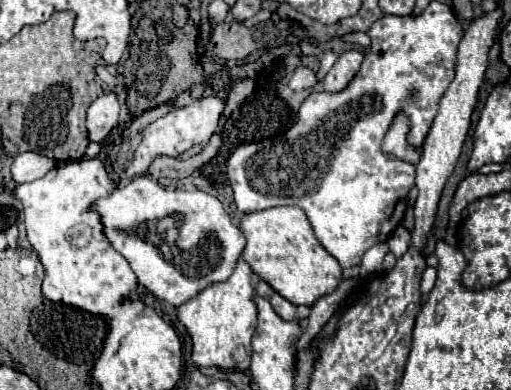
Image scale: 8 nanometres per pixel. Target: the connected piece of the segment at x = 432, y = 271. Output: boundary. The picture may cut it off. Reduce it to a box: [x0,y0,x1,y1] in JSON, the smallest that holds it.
[421,266,437,292]

